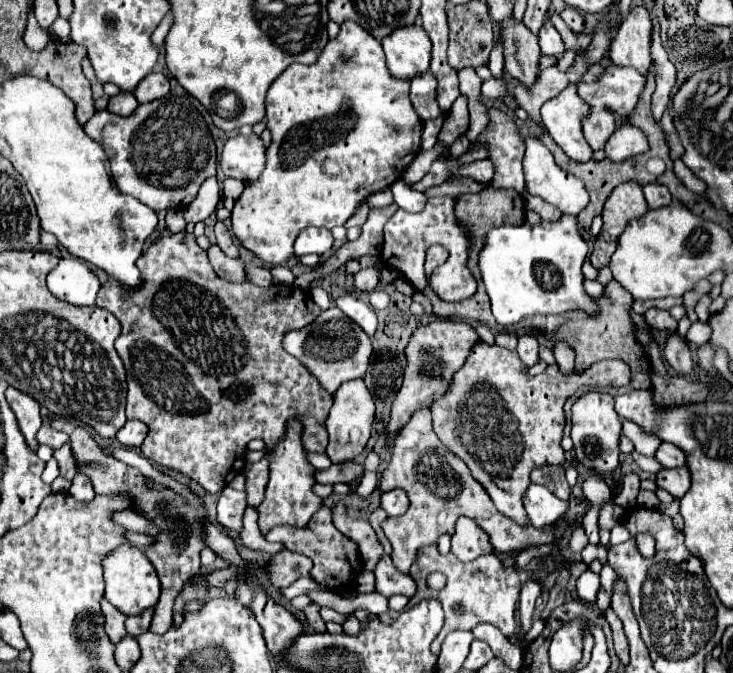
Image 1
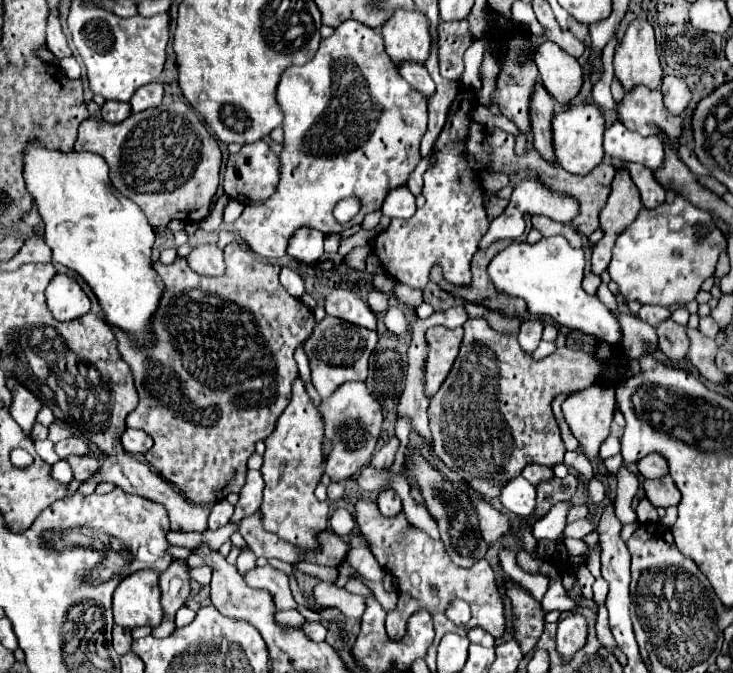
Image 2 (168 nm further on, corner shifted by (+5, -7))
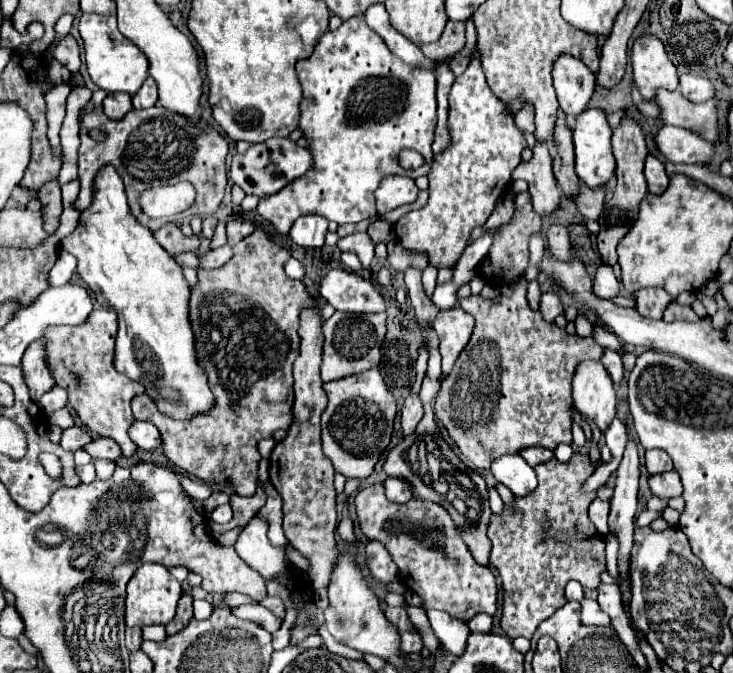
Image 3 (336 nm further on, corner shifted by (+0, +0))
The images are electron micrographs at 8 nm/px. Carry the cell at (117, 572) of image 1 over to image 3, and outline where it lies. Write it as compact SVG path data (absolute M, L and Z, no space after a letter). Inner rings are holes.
M159 564L141 566L127 584L127 600L125 600L127 626L149 626L149 624L165 626L175 616L179 596L181 596L181 584L169 574L167 568L163 568Z

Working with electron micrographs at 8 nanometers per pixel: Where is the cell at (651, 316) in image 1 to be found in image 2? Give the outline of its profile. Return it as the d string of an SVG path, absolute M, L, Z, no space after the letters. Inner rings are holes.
M642 305L640 311L638 311L638 317L650 325L658 325L662 323L664 319L668 319L672 315L672 309L670 307L662 307L662 305Z

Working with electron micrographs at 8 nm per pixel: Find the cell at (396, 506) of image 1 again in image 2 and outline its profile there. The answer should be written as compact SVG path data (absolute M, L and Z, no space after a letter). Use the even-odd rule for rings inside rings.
M388 489L388 491L382 491L380 497L378 497L378 509L384 517L394 517L402 511L402 501L400 497L396 495L396 491Z

